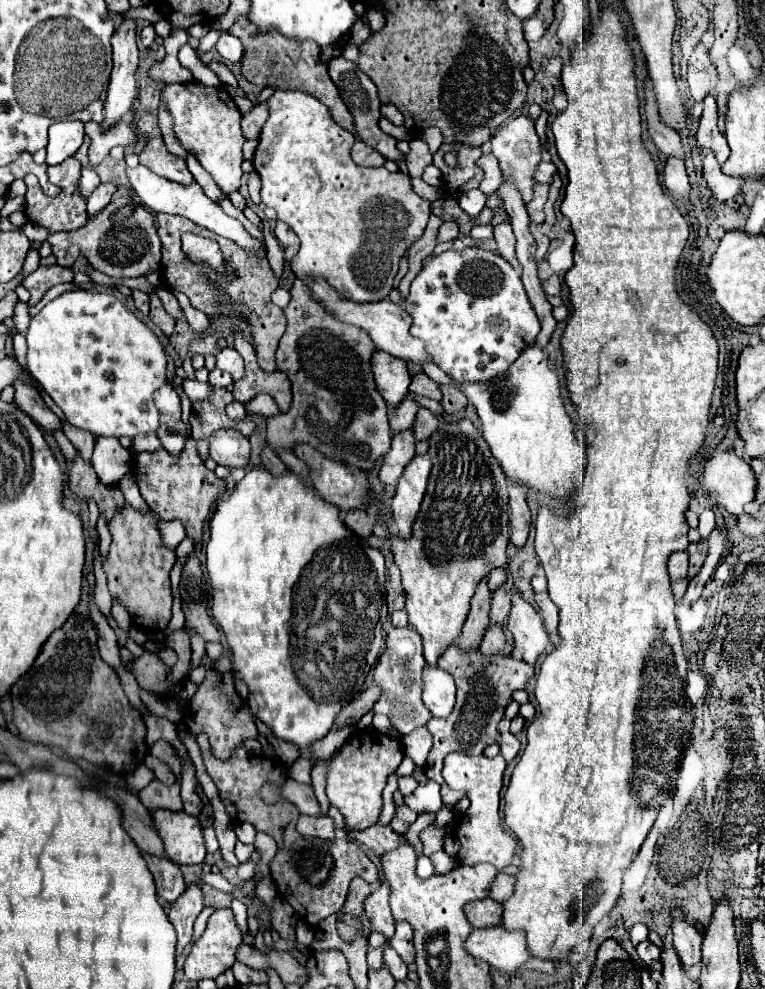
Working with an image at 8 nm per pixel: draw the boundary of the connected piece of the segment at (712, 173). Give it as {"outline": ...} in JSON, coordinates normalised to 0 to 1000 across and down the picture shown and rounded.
{"outline":[[[924,156],[919,162],[919,180],[922,180],[932,200],[940,204],[956,202],[971,184],[969,180],[956,180],[956,178],[945,176],[942,168],[932,156]]]}

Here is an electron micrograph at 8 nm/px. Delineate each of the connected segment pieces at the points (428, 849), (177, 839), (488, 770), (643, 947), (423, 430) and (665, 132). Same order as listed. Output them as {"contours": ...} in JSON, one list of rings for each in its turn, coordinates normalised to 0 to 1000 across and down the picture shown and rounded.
{"contours":[[[[558,835],[550,841],[550,851],[553,851],[553,863],[561,866],[563,861],[579,859],[579,847],[582,847],[582,837],[569,837],[569,835]]],[[[205,817],[197,821],[208,845],[213,845],[213,857],[218,866],[231,874],[263,874],[268,868],[268,853],[263,845],[260,829],[237,821],[218,821]]],[[[592,760],[582,766],[579,775],[579,787],[587,793],[587,797],[605,799],[613,807],[616,815],[610,817],[605,829],[600,831],[595,845],[603,851],[603,859],[597,863],[597,870],[608,876],[618,876],[626,872],[639,872],[650,880],[668,874],[668,868],[673,863],[673,847],[655,835],[652,827],[652,801],[655,801],[655,789],[658,789],[660,768],[658,764],[637,766],[637,764],[608,764],[600,760]]],[[[848,950],[835,952],[835,954],[833,954],[833,963],[835,963],[838,971],[841,971],[851,981],[864,983],[864,979],[867,979],[867,975],[864,975],[864,961],[861,961],[854,952],[848,952]]],[[[548,413],[542,429],[540,429],[540,437],[542,437],[542,445],[558,445],[569,435],[571,435],[574,427],[566,421],[566,417],[561,417],[558,413]]],[[[848,77],[843,79],[843,119],[846,119],[846,133],[854,140],[856,148],[869,156],[869,158],[890,158],[895,160],[895,152],[890,148],[888,135],[880,129],[872,129],[867,125],[859,105],[856,105],[856,95],[851,93],[851,81]]]]}

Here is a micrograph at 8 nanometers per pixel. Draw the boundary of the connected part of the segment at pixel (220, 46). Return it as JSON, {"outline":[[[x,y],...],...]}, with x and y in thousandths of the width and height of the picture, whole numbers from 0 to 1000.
{"outline":[[[294,32],[294,34],[286,36],[281,49],[292,57],[292,61],[312,63],[318,59],[318,47],[315,47],[315,42],[307,36],[302,36],[299,32]]]}

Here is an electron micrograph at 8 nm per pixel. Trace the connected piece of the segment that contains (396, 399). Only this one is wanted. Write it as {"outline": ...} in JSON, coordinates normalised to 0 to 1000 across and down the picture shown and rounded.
{"outline":[[[490,354],[490,360],[485,362],[485,374],[495,398],[506,404],[508,413],[514,415],[535,398],[537,380],[532,376],[529,364],[522,364],[501,354]]]}

